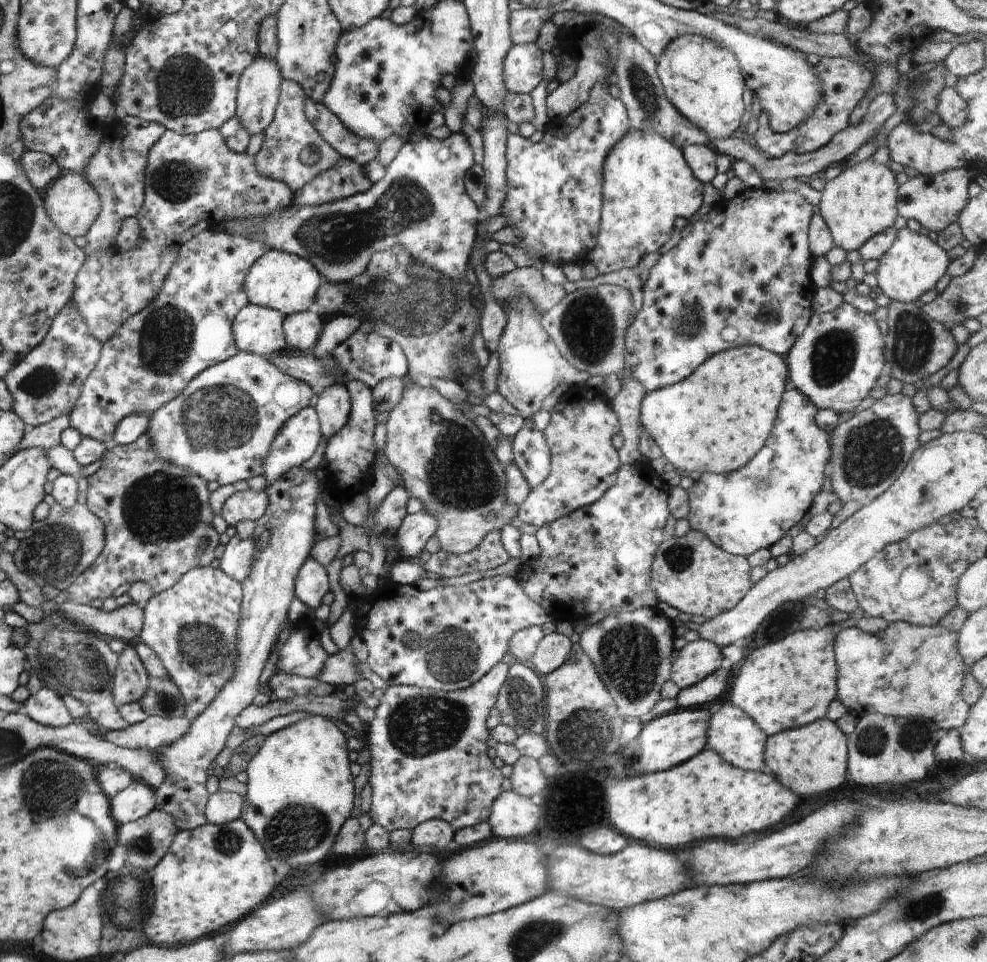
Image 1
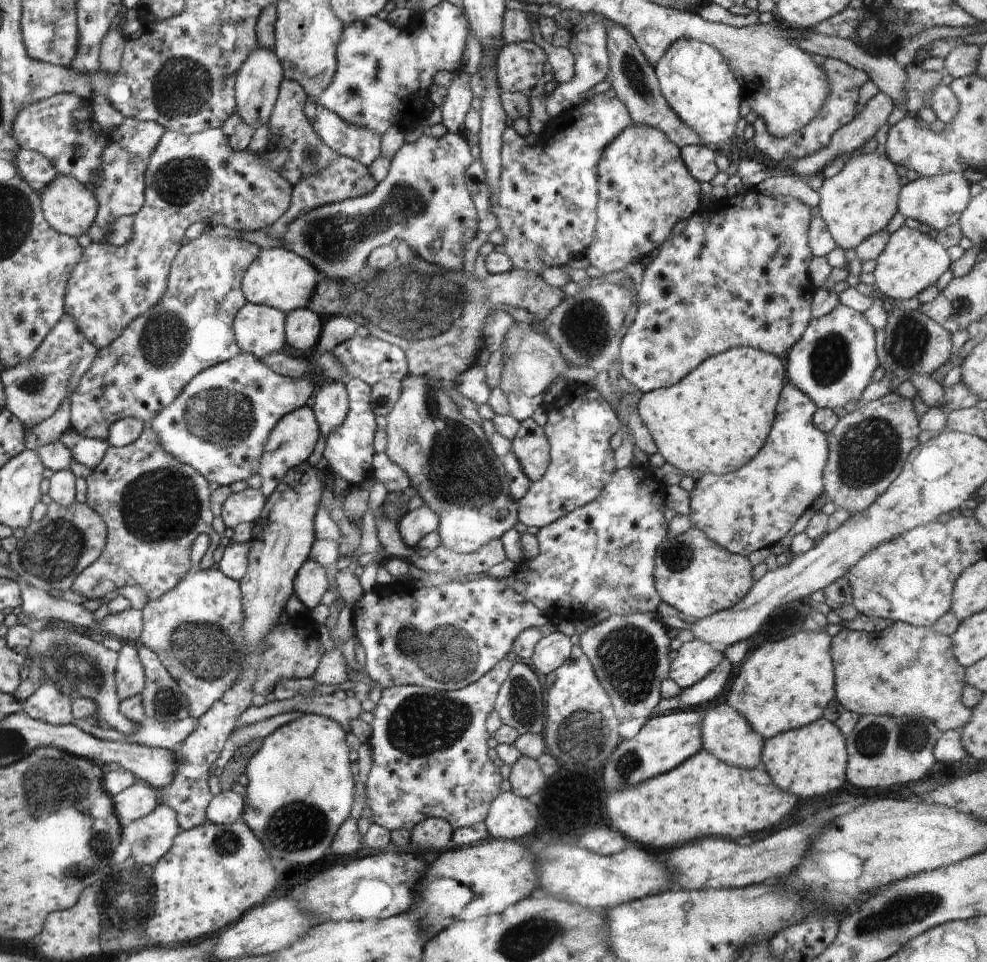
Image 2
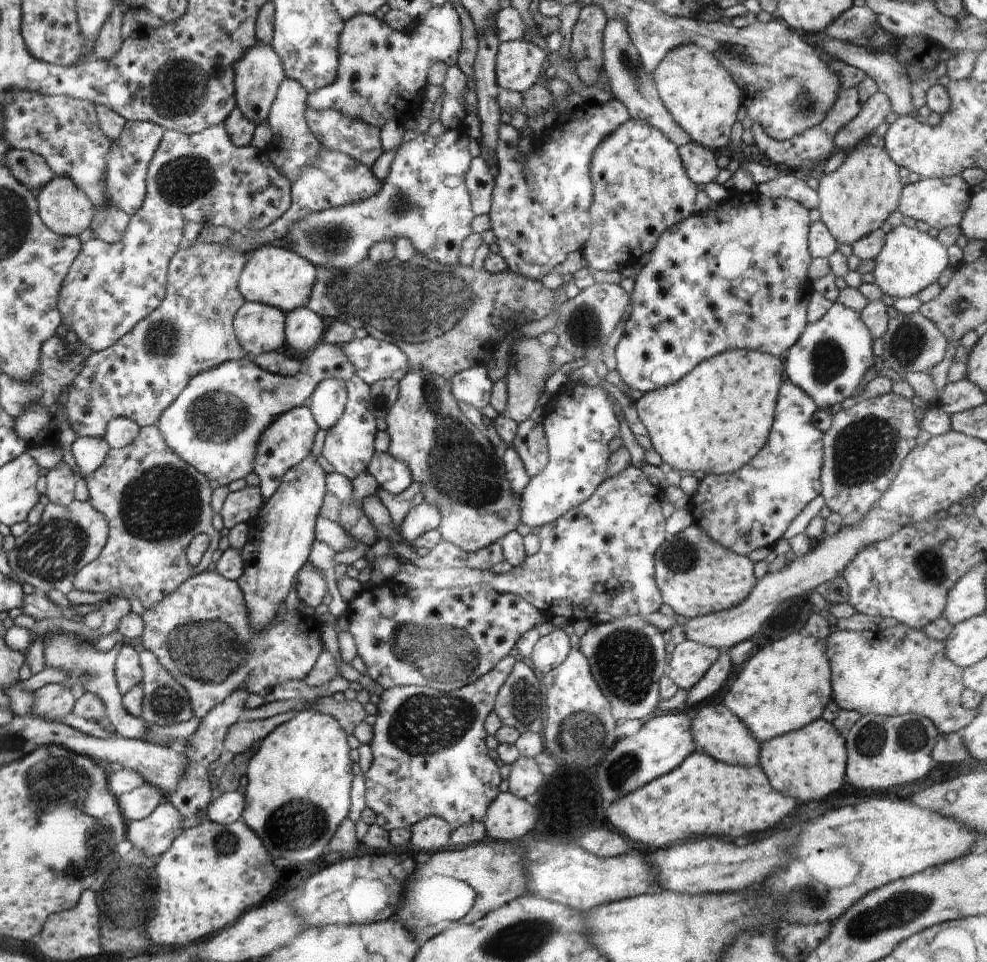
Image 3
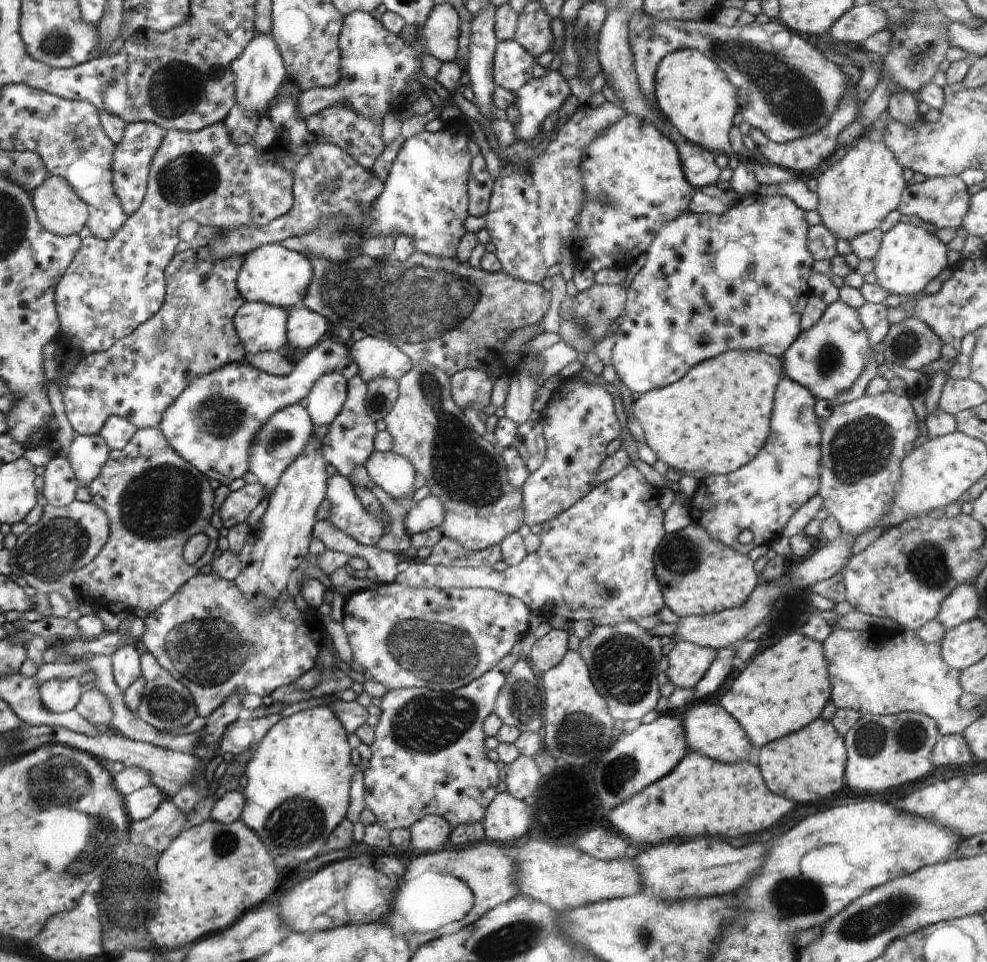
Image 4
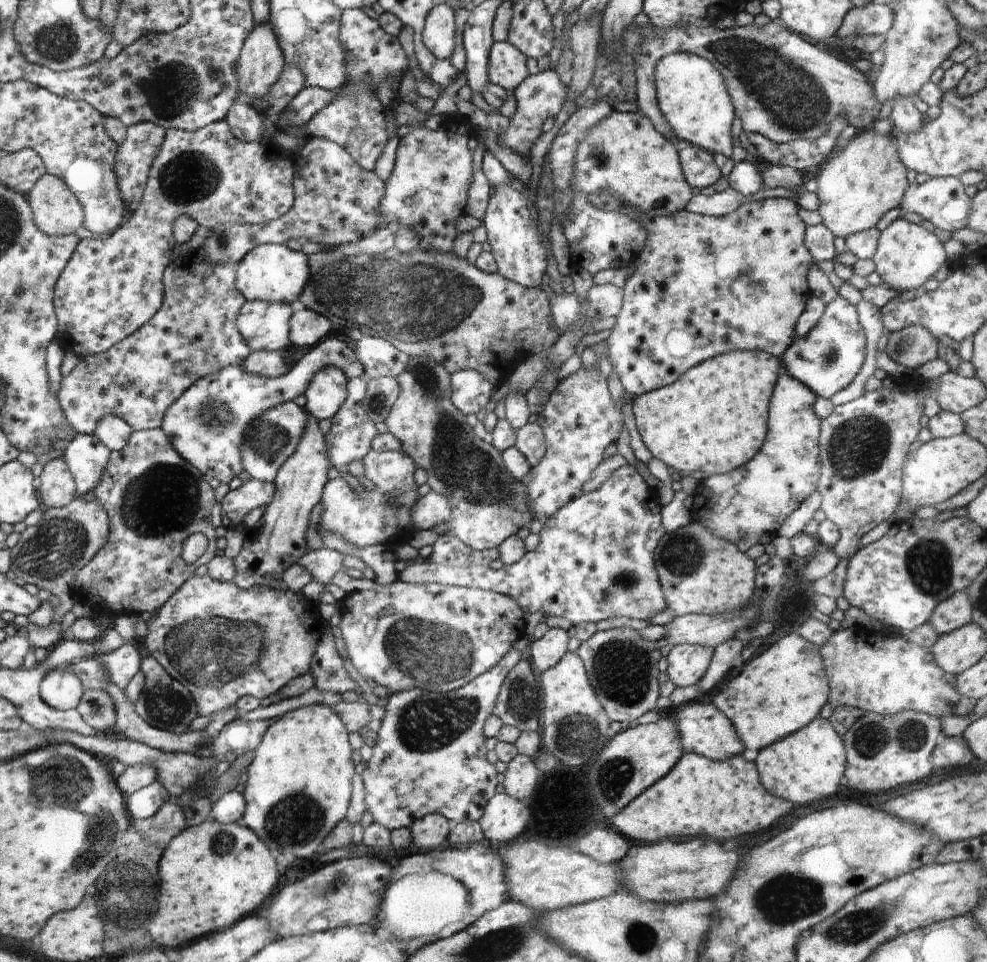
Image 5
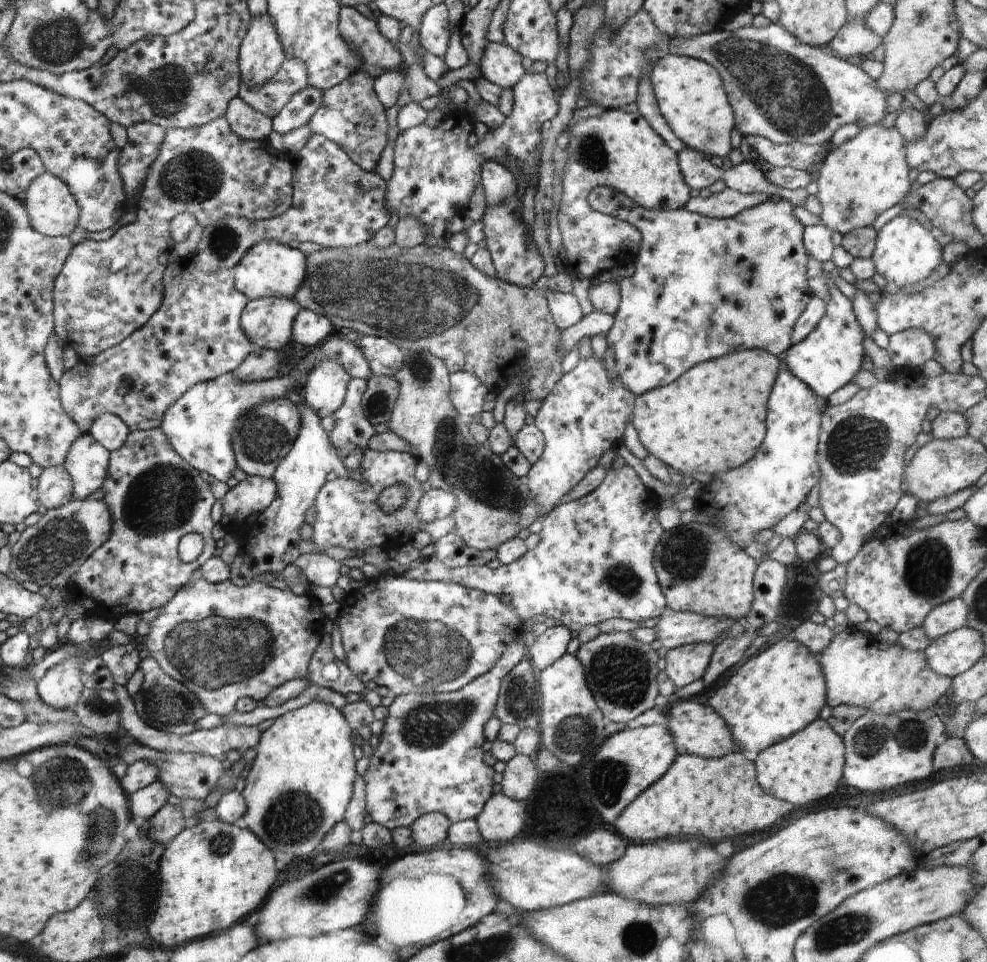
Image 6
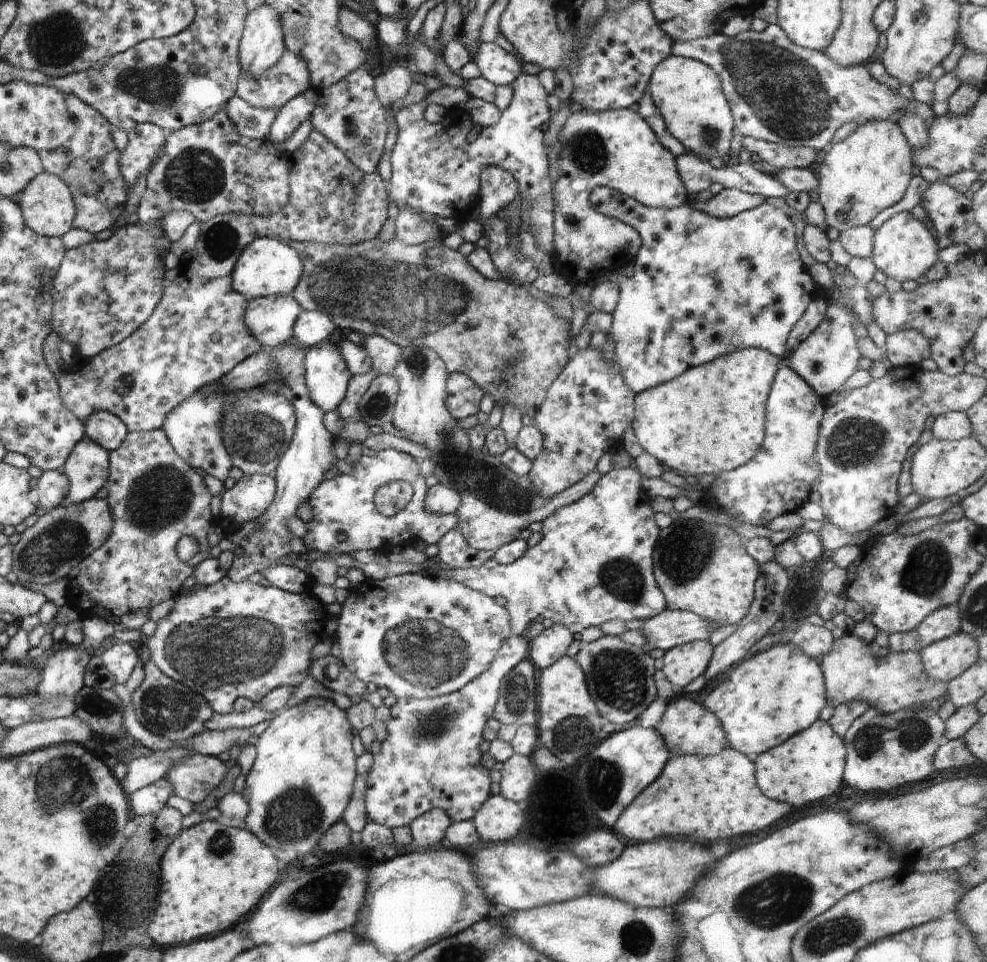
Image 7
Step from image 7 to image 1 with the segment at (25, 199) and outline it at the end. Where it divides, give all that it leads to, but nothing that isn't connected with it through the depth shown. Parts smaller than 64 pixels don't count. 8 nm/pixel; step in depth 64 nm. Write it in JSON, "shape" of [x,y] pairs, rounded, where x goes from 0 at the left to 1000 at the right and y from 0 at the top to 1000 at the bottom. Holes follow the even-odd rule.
{"shape":[[[79,180],[60,182],[49,194],[47,200],[46,216],[55,233],[69,245],[85,245],[91,236],[100,227],[103,218],[102,204],[98,198]]]}

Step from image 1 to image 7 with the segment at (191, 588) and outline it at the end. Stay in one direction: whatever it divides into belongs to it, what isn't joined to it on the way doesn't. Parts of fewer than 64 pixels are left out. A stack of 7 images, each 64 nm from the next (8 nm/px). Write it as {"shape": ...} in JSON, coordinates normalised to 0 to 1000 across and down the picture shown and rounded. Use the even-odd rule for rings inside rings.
{"shape":[[[230,598],[227,599],[220,607],[207,610],[199,607],[193,615],[184,613],[177,622],[176,629],[172,637],[164,644],[159,647],[159,655],[151,664],[150,674],[152,675],[152,687],[158,690],[158,693],[173,707],[189,711],[196,718],[200,718],[207,723],[212,731],[213,737],[217,741],[230,742],[235,740],[235,734],[239,727],[243,725],[250,726],[260,734],[270,721],[276,717],[292,714],[295,712],[304,712],[313,703],[315,692],[314,678],[320,667],[327,665],[332,661],[330,657],[331,649],[336,644],[335,638],[332,638],[330,629],[321,624],[314,613],[309,613],[305,617],[297,617],[284,611],[270,611],[262,606],[256,607],[252,604],[236,605]]]}

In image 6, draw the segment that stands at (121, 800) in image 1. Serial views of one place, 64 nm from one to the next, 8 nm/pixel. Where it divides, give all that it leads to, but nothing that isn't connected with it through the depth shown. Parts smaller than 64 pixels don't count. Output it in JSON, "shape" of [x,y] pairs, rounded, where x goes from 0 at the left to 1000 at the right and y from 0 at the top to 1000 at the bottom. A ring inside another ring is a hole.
{"shape":[[[158,811],[132,827],[132,840],[135,841],[136,848],[150,852],[170,834],[172,827],[170,817]]]}

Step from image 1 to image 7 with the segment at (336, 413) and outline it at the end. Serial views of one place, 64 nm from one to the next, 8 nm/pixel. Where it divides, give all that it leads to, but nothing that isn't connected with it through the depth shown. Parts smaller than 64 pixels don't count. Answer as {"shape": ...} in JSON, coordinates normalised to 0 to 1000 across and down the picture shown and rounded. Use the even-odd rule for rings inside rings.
{"shape":[[[326,356],[309,366],[309,397],[314,415],[328,429],[338,427],[347,419],[355,393],[343,362]]]}

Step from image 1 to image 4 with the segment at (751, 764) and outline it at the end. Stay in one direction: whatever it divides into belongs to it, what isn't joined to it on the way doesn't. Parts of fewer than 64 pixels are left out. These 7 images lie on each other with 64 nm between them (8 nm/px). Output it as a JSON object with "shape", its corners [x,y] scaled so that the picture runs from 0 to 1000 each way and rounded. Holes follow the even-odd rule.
{"shape":[[[712,728],[700,730],[692,742],[691,755],[693,755],[695,773],[699,782],[711,783],[721,790],[738,794],[760,790],[759,786],[764,775],[760,773],[752,755],[732,734],[713,732]]]}

